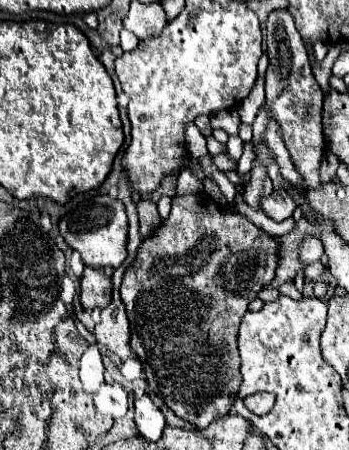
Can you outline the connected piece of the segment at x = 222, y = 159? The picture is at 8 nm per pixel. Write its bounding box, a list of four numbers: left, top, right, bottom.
[213,151,237,171]

